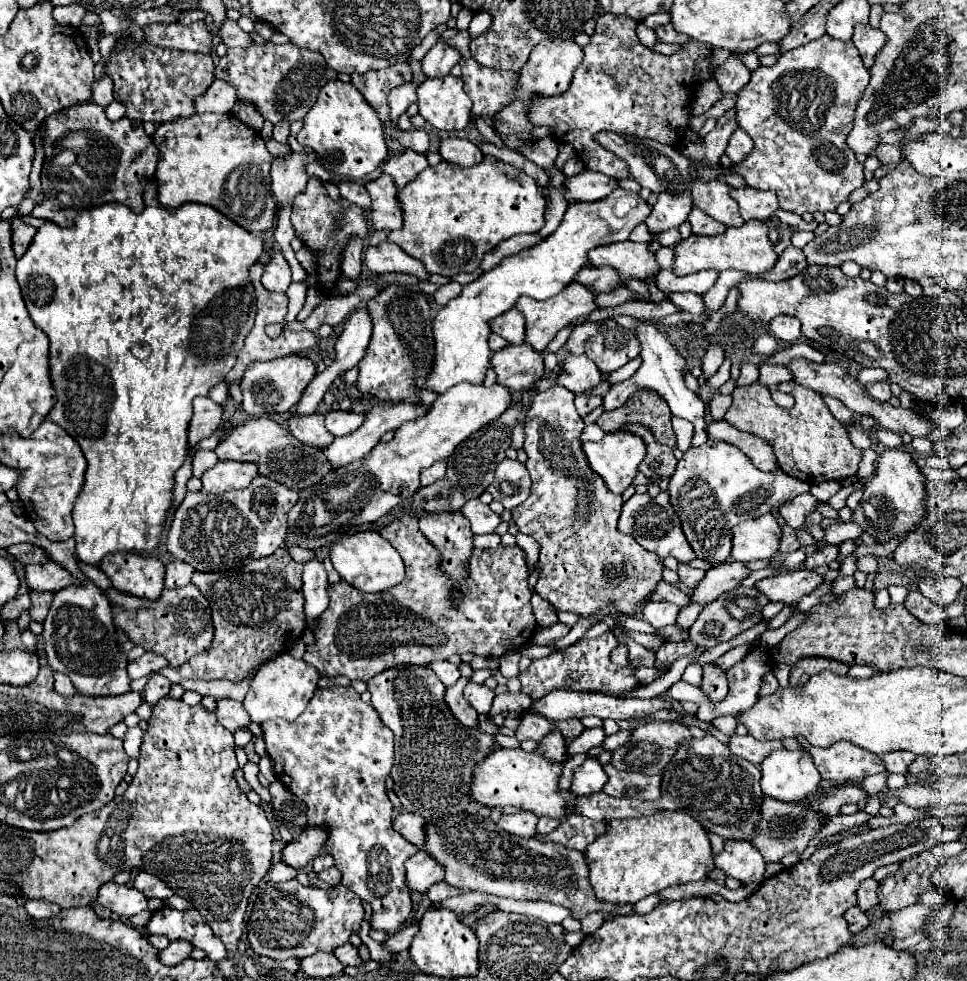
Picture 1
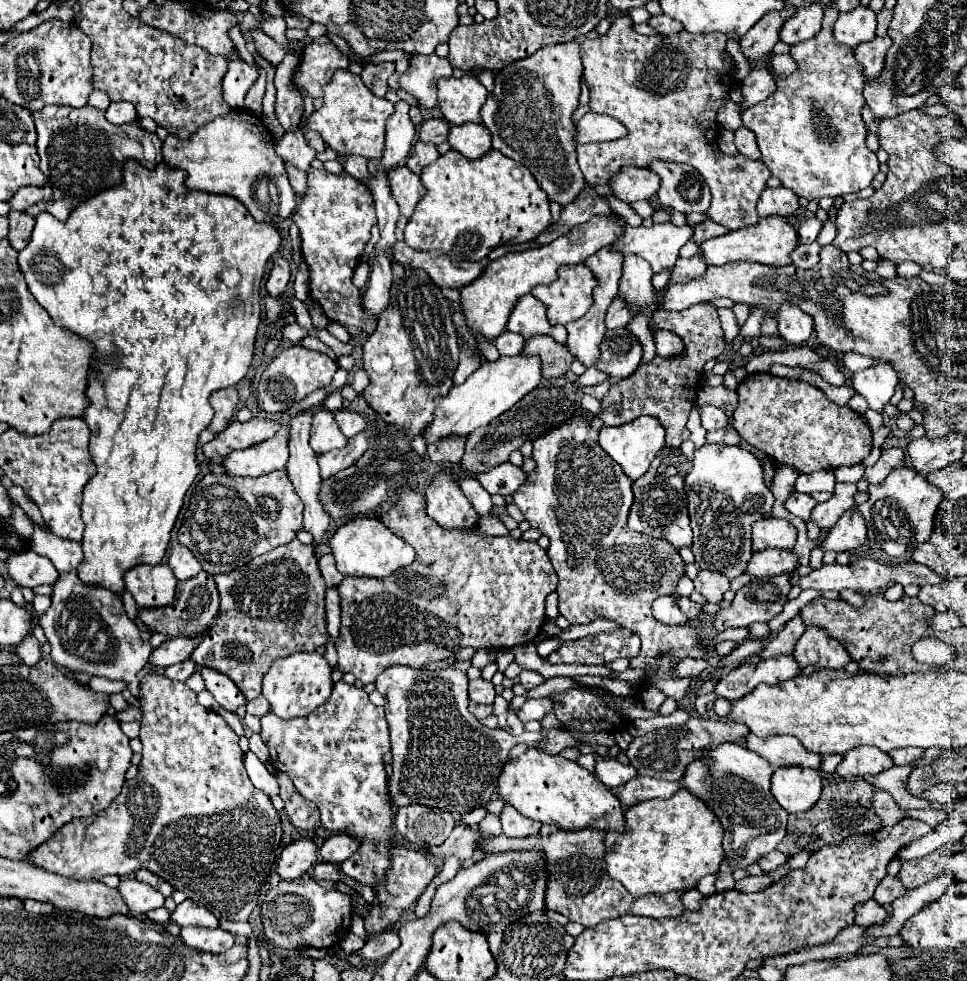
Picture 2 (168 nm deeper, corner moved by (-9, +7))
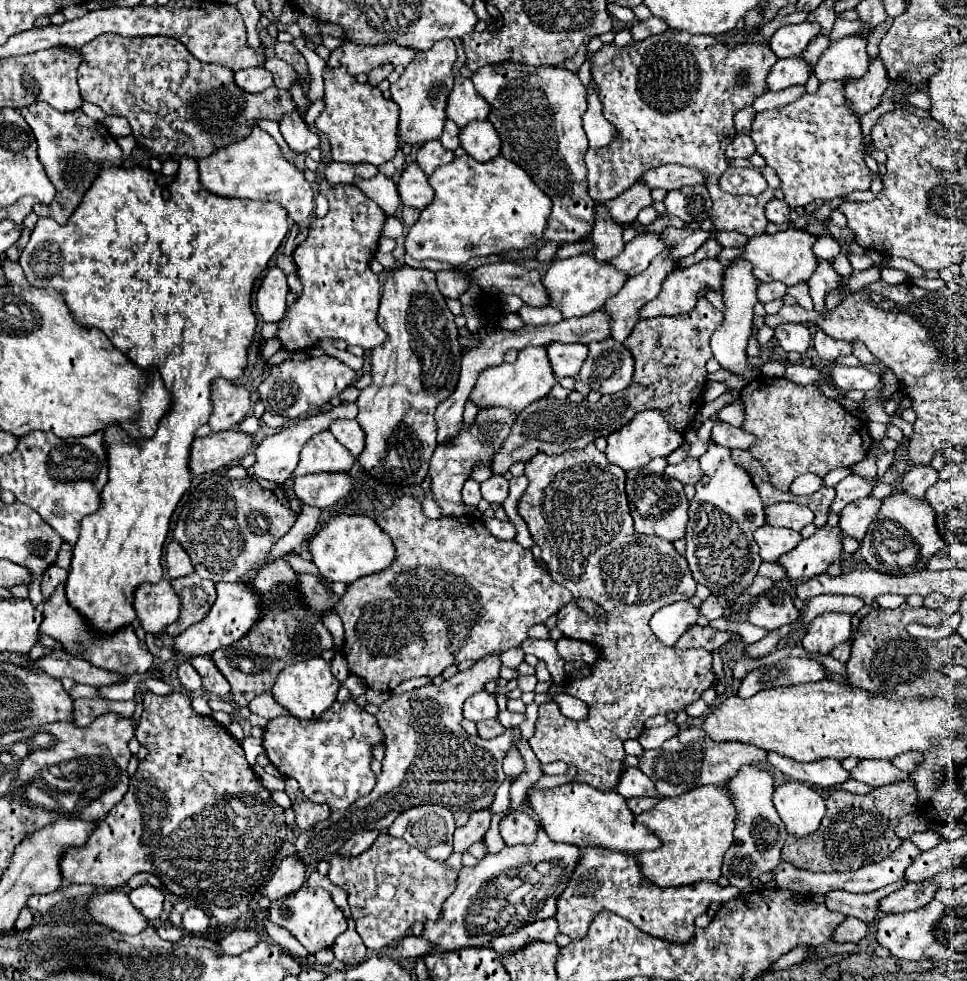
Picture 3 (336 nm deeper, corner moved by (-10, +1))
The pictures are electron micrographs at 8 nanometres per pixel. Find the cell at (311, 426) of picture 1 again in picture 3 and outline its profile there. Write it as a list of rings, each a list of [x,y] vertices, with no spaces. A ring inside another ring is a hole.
[[[322,431],[320,435],[314,435],[300,453],[300,463],[296,475],[308,475],[308,473],[348,473],[354,465],[354,457],[346,447],[342,447],[330,431]]]

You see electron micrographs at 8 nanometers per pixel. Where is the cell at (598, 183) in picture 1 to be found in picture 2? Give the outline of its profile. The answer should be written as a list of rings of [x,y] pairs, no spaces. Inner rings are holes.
[[[627,167],[621,169],[611,181],[607,183],[613,195],[625,203],[633,203],[639,199],[651,199],[657,193],[659,177],[645,167]]]

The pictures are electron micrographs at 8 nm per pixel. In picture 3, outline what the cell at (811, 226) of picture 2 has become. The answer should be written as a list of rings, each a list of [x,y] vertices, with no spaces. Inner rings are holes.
[[[822,235],[822,237],[818,237],[818,241],[816,241],[816,245],[814,245],[814,253],[816,253],[820,259],[832,263],[834,257],[840,253],[840,247],[838,247],[838,243],[836,243],[830,235]]]

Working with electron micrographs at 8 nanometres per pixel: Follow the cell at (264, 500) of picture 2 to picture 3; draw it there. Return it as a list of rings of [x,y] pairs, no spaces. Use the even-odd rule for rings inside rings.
[[[210,475],[188,493],[174,527],[174,539],[188,551],[194,563],[194,569],[200,577],[210,579],[214,583],[218,581],[234,583],[234,581],[240,581],[254,563],[260,563],[266,559],[272,545],[290,531],[294,521],[296,521],[296,515],[290,511],[290,505],[284,497],[282,487],[272,491],[262,487],[252,477],[230,479],[226,475]]]

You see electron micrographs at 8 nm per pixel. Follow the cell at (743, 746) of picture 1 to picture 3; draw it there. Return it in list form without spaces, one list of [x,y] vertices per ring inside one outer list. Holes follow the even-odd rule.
[[[768,753],[768,763],[788,775],[790,779],[804,781],[818,787],[832,787],[840,785],[850,779],[850,771],[842,767],[842,761],[838,759],[820,759],[812,763],[800,763],[792,761],[788,757],[782,757],[778,753]]]

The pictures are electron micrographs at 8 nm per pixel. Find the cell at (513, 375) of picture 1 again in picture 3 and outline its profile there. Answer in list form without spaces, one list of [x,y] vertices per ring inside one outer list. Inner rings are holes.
[[[550,343],[548,357],[558,379],[578,375],[584,359],[588,357],[588,347],[580,343]]]

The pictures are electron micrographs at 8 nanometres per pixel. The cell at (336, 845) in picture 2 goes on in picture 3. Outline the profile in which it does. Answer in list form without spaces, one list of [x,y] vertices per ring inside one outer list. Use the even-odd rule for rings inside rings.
[[[364,829],[364,831],[352,835],[338,853],[340,855],[360,855],[366,849],[370,849],[370,845],[376,841],[378,835],[380,835],[380,831],[368,831],[368,829]]]

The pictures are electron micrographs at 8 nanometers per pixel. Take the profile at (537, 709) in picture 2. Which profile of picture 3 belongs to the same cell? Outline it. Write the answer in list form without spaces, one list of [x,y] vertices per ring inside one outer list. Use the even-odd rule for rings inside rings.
[[[500,711],[496,719],[502,727],[518,727],[524,721],[524,715],[522,713],[512,713],[512,711]]]

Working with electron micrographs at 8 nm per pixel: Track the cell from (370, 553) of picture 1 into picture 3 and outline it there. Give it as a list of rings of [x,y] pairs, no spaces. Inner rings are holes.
[[[336,515],[332,517],[308,543],[308,549],[312,553],[312,561],[318,567],[320,575],[328,581],[342,581],[352,583],[360,577],[378,573],[394,561],[394,545],[390,537],[376,527],[376,523],[370,517],[364,515]]]

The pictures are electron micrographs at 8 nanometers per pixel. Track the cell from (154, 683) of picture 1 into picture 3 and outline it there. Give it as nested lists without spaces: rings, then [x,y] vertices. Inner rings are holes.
[[[184,661],[180,667],[178,667],[178,677],[180,677],[180,683],[188,689],[188,691],[196,691],[202,687],[202,681],[200,681],[200,675],[196,673],[196,669]]]

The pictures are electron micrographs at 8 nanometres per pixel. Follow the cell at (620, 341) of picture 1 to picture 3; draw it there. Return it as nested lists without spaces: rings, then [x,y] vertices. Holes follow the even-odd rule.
[[[614,339],[590,343],[588,349],[590,355],[578,373],[580,381],[602,395],[624,391],[634,375],[634,363],[628,349]]]

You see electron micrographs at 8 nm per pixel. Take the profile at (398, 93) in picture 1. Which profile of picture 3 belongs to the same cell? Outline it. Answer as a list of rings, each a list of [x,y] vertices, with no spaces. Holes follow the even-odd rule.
[[[382,173],[376,175],[374,179],[362,179],[362,177],[356,177],[354,179],[354,185],[368,197],[372,199],[374,203],[378,203],[382,207],[382,211],[386,215],[396,215],[398,211],[398,205],[400,205],[400,195],[398,195],[398,189],[396,189],[396,183],[388,177],[384,177]]]

